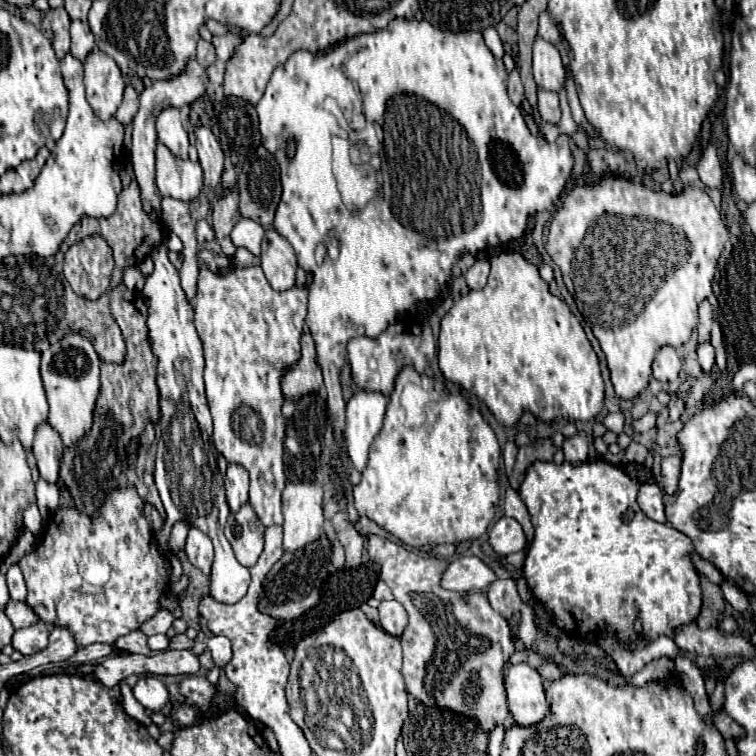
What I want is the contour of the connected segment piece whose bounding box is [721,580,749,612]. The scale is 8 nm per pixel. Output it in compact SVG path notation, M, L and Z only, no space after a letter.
M721 582L721 590L723 590L723 598L735 608L735 610L739 610L739 612L743 612L747 606L749 606L749 602L747 602L747 596L743 594L743 590L739 590L737 586L733 586L731 582Z

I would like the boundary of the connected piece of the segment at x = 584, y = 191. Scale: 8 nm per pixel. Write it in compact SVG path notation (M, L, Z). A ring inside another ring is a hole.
M605 174L605 178L593 186L573 186L573 190L567 192L563 206L549 224L545 250L559 266L565 288L575 298L579 312L599 340L619 398L637 398L647 388L653 356L661 346L669 344L677 348L689 340L697 326L697 302L711 294L717 258L727 238L729 230L719 210L701 188L687 186L681 194L665 194L641 182Z

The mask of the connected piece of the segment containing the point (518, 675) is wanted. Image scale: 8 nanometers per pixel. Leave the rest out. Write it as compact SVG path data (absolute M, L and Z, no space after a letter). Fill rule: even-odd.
M527 662L509 666L505 676L505 690L509 712L517 724L537 724L545 716L547 702L543 682L539 672L531 668Z

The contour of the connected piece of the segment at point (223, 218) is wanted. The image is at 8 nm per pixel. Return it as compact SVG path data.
M237 190L223 192L223 198L217 200L217 204L211 210L211 226L215 230L215 240L221 246L223 254L231 260L235 254L235 246L229 240L229 232L235 226L235 220L239 220L241 214L237 210Z

